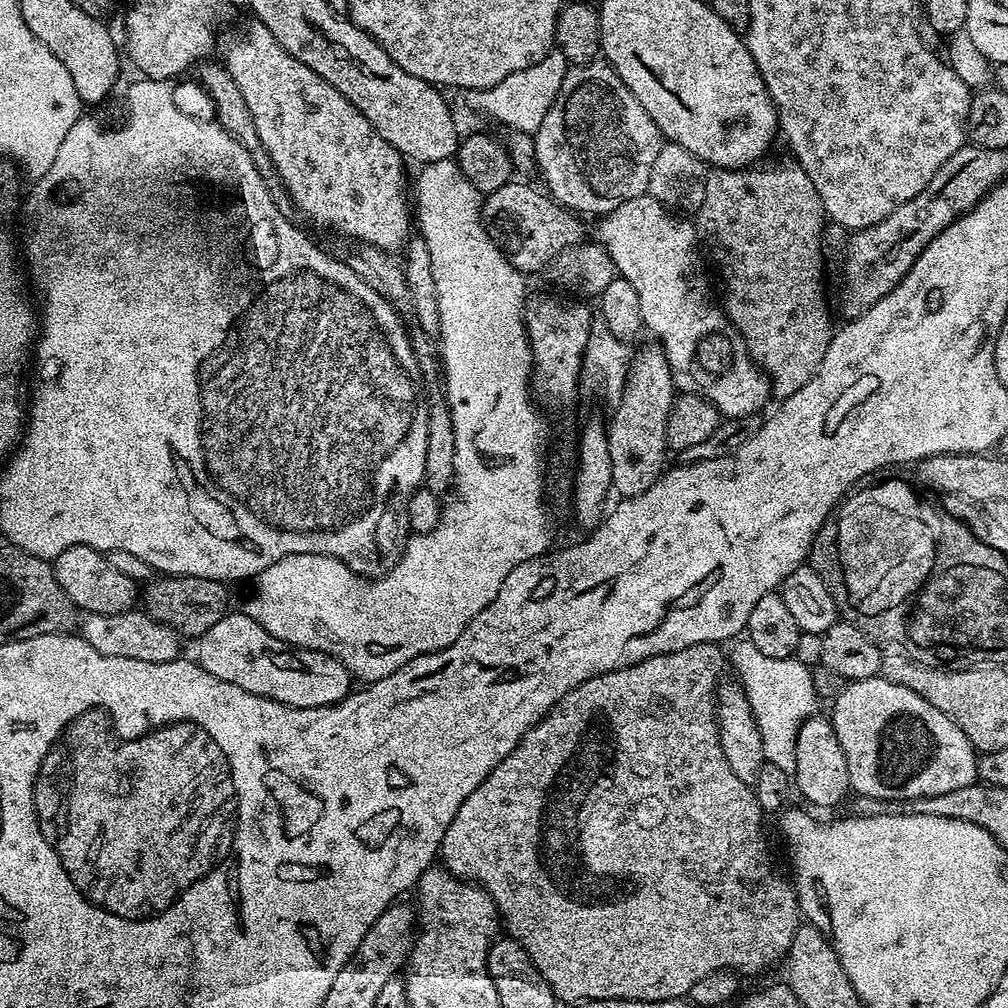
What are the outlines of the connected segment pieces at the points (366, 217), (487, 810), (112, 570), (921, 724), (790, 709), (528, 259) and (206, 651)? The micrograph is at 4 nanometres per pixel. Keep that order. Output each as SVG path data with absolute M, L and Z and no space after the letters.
M252 18L249 21L248 29L229 42L222 63L238 84L250 108L258 138L269 151L276 173L295 207L304 211L310 223L328 232L348 236L349 241L361 240L391 254L396 252L395 248L403 249L410 236L410 192L404 189L405 157L390 146L390 142L386 142L386 138L382 138L363 114L326 82L326 78L314 74L310 66L286 54L286 50L278 46L278 38L274 38L260 20Z
M716 642L695 644L686 650L667 652L661 656L647 656L645 660L637 664L631 664L629 668L618 668L614 672L607 672L604 676L595 676L586 682L582 682L574 690L570 690L570 694L563 696L524 735L519 746L502 763L494 766L494 770L479 784L474 790L474 794L470 794L470 798L466 798L466 802L462 802L462 806L458 806L458 814L454 814L450 826L446 826L446 834L442 838L438 853L443 867L447 868L453 876L459 876L462 880L478 884L488 891L490 898L496 904L496 911L500 913L503 931L511 939L517 940L524 947L526 954L534 962L536 969L542 974L542 978L546 978L546 982L552 987L552 992L556 995L557 1001L665 1000L666 998L678 998L679 996L687 997L689 990L700 979L706 978L706 974L714 974L723 968L739 970L741 973L764 972L771 964L776 964L779 960L781 963L787 957L790 946L792 945L792 939L795 938L796 932L802 923L802 909L793 881L789 877L787 880L782 873L776 872L775 866L772 865L772 852L768 849L767 838L764 837L766 813L760 808L760 803L756 797L753 785L742 782L741 778L738 778L734 774L734 771L730 770L730 765L726 762L726 756L722 750L719 722L717 720L718 683L716 684L716 676L723 674L724 664L726 668L726 652L725 650L723 652L720 648L723 647Z
M70 546L62 550L55 560L51 561L58 586L66 590L68 597L76 604L81 613L87 614L122 614L133 607L138 600L138 586L120 568L111 564L105 553L90 546Z
M877 674L865 680L845 683L842 694L831 701L830 719L838 742L842 742L842 754L846 754L848 787L856 796L875 800L921 800L938 794L950 794L950 790L977 783L976 761L978 753L971 742L958 730L956 723L942 710L930 706L926 698L906 686L898 686Z
M739 639L729 653L729 661L736 668L743 690L749 698L753 715L762 736L765 761L777 767L790 777L797 770L797 736L802 725L817 713L820 704L814 690L811 669L793 657L769 658L754 646L752 640Z
M509 182L487 193L482 200L482 219L488 231L496 243L503 246L504 257L525 274L536 272L539 268L540 271L547 269L562 250L573 248L585 239L581 217L537 188Z
M242 610L229 611L210 630L195 641L194 659L214 678L242 686L250 694L285 704L291 708L321 708L345 700L354 684L352 673L325 652L302 648L297 651L290 644L274 638L254 618Z

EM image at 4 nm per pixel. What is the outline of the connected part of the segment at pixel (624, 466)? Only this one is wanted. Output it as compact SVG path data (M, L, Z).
M651 342L632 357L624 390L615 401L612 421L607 421L610 459L613 467L612 487L617 497L637 496L642 490L650 490L665 471L664 452L669 451L666 442L666 422L672 413L678 389L672 383L670 366L659 343Z

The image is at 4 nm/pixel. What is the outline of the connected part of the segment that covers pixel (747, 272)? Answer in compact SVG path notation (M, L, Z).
M787 158L788 160L772 159L765 159L755 166L747 168L713 167L708 172L706 194L702 198L702 206L694 214L694 223L699 243L705 249L708 247L712 251L712 256L716 259L717 266L720 267L720 276L724 279L725 292L722 307L728 321L743 338L744 345L748 348L748 353L752 355L752 360L757 368L768 376L768 380L772 384L772 396L783 398L794 394L794 390L802 390L802 386L806 386L806 382L810 382L810 378L818 370L818 366L830 346L834 323L832 324L831 318L828 317L828 304L824 301L824 224L826 225L826 217L822 198L818 198L818 190L814 190L814 182L810 182L806 170L802 170L799 162L792 158Z

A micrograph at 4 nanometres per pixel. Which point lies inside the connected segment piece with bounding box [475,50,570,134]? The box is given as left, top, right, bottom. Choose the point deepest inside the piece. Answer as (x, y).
(520, 101)

